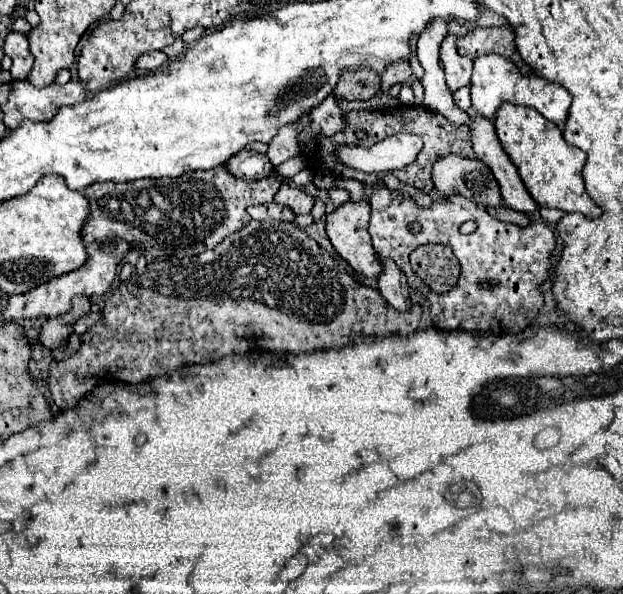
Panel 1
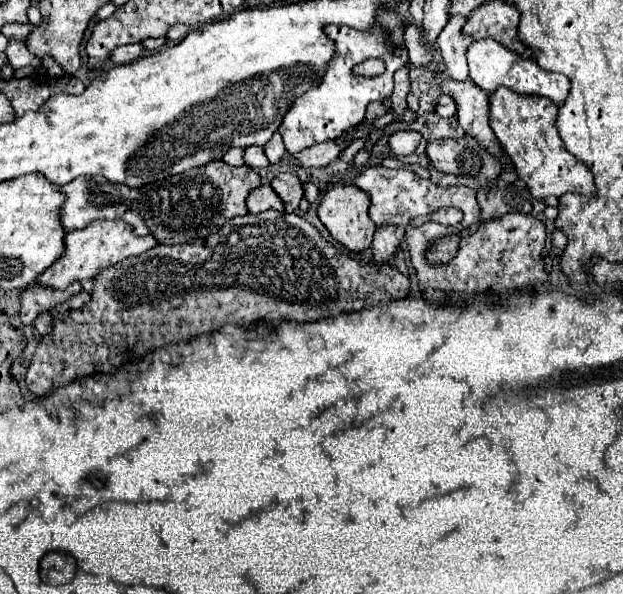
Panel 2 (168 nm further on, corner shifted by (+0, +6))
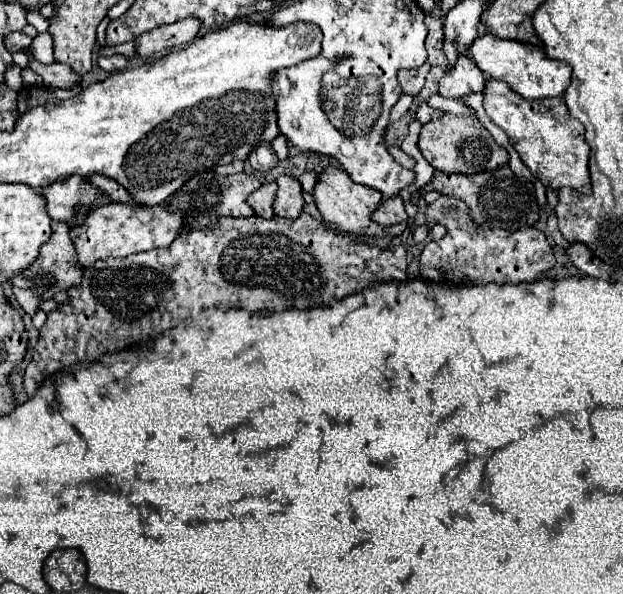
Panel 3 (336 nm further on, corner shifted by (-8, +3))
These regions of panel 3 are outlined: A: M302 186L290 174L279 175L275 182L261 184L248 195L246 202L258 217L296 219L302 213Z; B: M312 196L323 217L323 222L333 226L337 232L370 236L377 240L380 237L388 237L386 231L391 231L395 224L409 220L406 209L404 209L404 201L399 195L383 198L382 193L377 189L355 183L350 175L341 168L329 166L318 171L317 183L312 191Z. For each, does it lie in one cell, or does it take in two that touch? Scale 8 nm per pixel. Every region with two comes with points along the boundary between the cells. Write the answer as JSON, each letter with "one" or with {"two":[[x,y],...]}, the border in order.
{"A":{"two":[[275,181],[276,190],[272,204],[275,215]]},"B":{"two":[[383,198],[371,212],[370,217],[375,222],[391,228]]}}

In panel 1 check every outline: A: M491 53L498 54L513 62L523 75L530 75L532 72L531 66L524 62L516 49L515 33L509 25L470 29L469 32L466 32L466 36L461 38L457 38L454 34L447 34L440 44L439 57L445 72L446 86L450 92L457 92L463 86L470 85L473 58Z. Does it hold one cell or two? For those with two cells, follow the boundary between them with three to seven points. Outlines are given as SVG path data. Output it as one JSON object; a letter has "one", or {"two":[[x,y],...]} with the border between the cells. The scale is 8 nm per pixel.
{"A":{"two":[[457,38],[455,41],[457,51],[472,58]]}}

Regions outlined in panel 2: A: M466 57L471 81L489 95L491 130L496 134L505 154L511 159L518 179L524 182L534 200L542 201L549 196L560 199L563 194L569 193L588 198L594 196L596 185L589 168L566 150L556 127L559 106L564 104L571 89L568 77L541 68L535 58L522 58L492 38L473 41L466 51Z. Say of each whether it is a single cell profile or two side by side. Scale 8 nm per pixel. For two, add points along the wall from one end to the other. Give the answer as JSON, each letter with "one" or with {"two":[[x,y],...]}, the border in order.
{"A":{"two":[[488,94],[496,88],[504,86],[518,94],[548,97],[558,107]]}}

